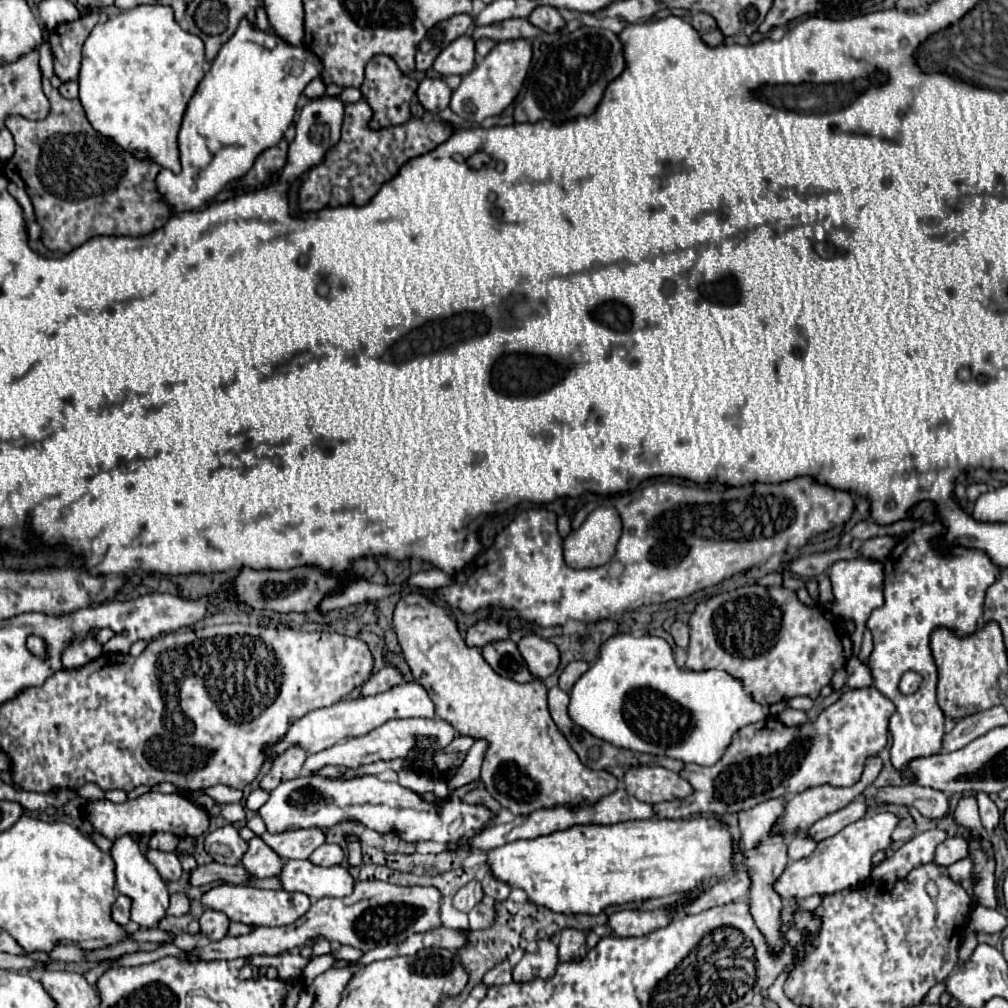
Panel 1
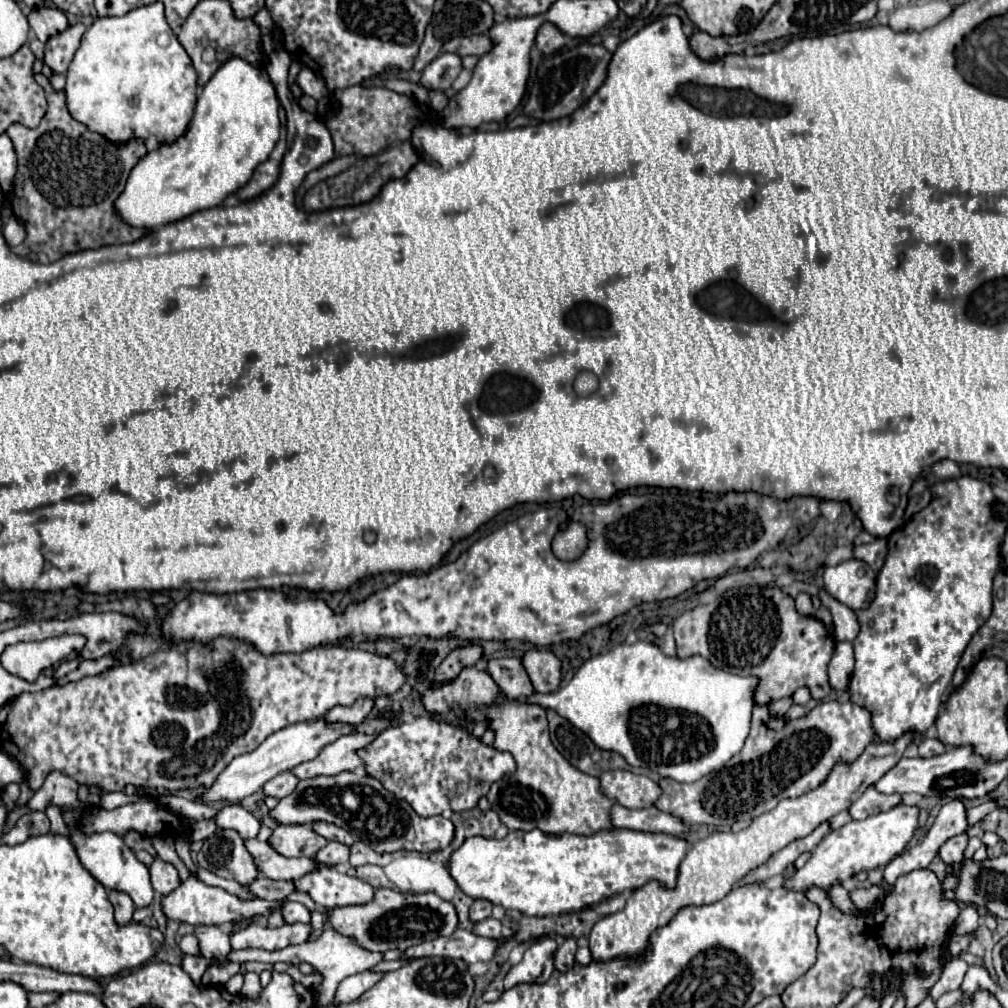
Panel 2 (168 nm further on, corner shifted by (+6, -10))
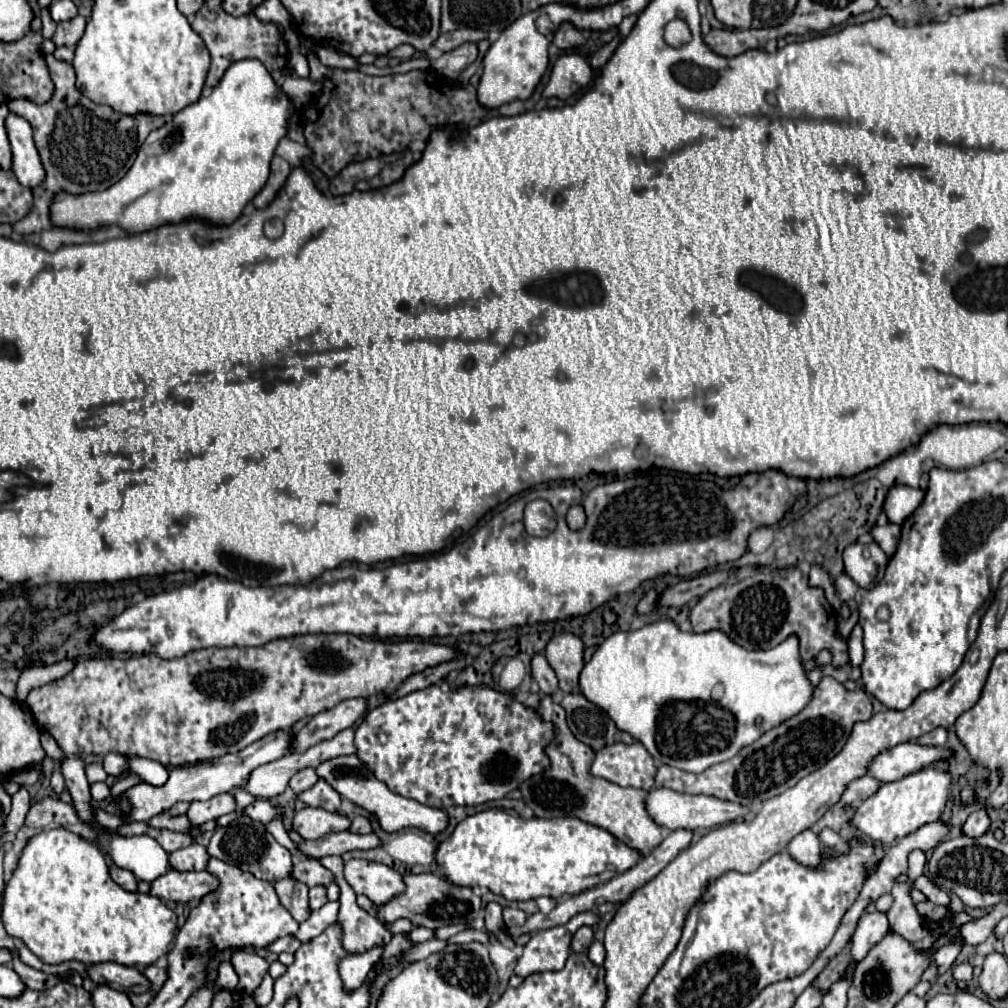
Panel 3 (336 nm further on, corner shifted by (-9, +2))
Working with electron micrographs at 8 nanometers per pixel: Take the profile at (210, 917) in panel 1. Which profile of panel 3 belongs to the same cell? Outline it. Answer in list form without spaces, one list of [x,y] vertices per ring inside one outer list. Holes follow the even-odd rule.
[[[252,950],[234,952],[232,966],[236,968],[236,974],[240,976],[240,982],[238,982],[236,990],[232,992],[234,1000],[238,1000],[240,996],[246,996],[246,994],[252,994],[260,986],[262,978],[268,972],[268,962]]]

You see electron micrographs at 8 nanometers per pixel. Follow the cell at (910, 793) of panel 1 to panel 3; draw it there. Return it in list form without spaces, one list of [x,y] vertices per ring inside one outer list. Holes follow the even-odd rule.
[[[872,776],[856,778],[856,780],[852,780],[852,782],[846,786],[840,802],[842,802],[842,804],[858,804],[858,802],[866,800],[868,796],[872,796],[872,792],[876,792],[878,786],[880,786],[880,782],[878,782],[878,780],[872,780]]]

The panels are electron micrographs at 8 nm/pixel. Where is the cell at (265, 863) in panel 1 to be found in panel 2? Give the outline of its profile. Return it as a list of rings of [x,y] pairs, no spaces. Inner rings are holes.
[[[255,838],[245,840],[245,846],[251,852],[259,872],[271,880],[297,880],[305,876],[305,872],[317,868],[317,864],[313,864],[313,858],[279,856],[267,842],[259,842]]]

